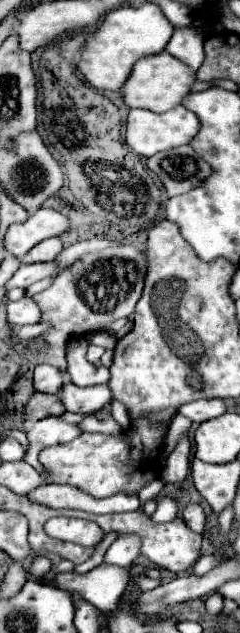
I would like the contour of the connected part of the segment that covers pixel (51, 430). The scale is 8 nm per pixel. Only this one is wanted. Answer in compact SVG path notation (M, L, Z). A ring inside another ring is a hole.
M47 417L47 419L41 419L33 425L33 429L27 433L27 439L29 439L29 449L25 451L25 461L29 465L33 465L35 469L39 469L39 453L49 447L49 445L61 445L61 443L69 443L73 441L75 437L79 437L81 431L77 425L71 425L71 423L65 423L61 421L59 417Z

